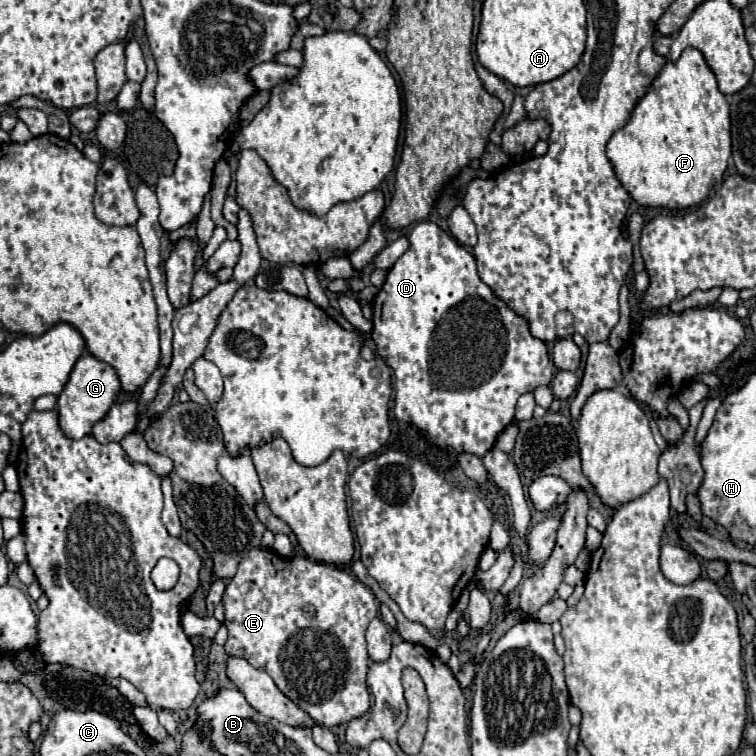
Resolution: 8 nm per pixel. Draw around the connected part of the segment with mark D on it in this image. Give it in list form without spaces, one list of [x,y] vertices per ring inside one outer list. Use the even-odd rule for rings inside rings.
[[[420,222],[414,226],[414,230],[408,236],[410,246],[408,250],[396,260],[396,264],[388,270],[386,282],[380,288],[380,292],[376,294],[376,298],[372,300],[372,340],[376,344],[376,352],[380,358],[384,358],[384,362],[392,368],[394,374],[394,414],[398,420],[408,422],[418,426],[420,430],[424,430],[438,446],[452,446],[456,452],[470,452],[476,456],[484,456],[496,442],[498,434],[514,420],[514,406],[516,400],[526,394],[532,392],[536,386],[548,386],[552,380],[552,362],[548,356],[548,348],[542,340],[536,340],[530,330],[526,320],[522,320],[522,316],[510,312],[510,308],[506,308],[506,304],[502,304],[502,300],[498,300],[492,290],[480,280],[478,270],[476,270],[476,260],[474,256],[460,246],[452,236],[448,236],[442,228],[438,228],[432,222]]]

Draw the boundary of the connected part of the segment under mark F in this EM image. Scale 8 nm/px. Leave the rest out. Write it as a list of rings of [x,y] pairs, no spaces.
[[[686,48],[676,62],[662,66],[648,92],[636,102],[630,120],[612,134],[606,146],[606,156],[630,196],[638,204],[662,208],[690,208],[702,202],[724,176],[730,152],[730,106],[698,48]]]

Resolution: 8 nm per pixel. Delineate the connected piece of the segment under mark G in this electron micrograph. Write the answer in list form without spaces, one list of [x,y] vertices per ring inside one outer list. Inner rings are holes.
[[[84,354],[76,362],[68,384],[64,386],[64,390],[58,396],[58,414],[60,414],[62,432],[68,438],[76,438],[76,440],[92,434],[92,426],[106,418],[108,410],[116,404],[120,390],[122,390],[120,378],[116,374],[116,370],[110,364],[94,358],[92,354]]]

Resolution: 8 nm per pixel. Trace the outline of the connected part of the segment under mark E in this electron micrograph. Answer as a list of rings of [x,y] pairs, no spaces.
[[[252,548],[240,560],[240,566],[238,566],[236,576],[228,582],[226,592],[222,596],[222,604],[224,604],[224,614],[226,614],[224,626],[228,628],[228,640],[224,644],[228,656],[246,658],[254,668],[260,668],[260,670],[268,672],[272,676],[274,684],[282,690],[282,694],[288,696],[294,704],[298,704],[306,714],[310,714],[316,724],[322,724],[326,728],[332,728],[332,726],[338,726],[342,722],[350,722],[356,716],[362,716],[370,708],[370,696],[368,696],[368,688],[366,688],[366,672],[368,672],[370,658],[368,658],[368,652],[366,652],[364,630],[366,630],[366,624],[378,614],[378,602],[376,602],[376,596],[372,594],[372,590],[368,586],[364,586],[354,574],[344,572],[342,568],[338,568],[334,564],[324,564],[324,562],[316,562],[316,560],[312,562],[310,558],[298,558],[298,556],[288,560],[288,558],[278,556],[274,550],[268,550],[268,548]]]

